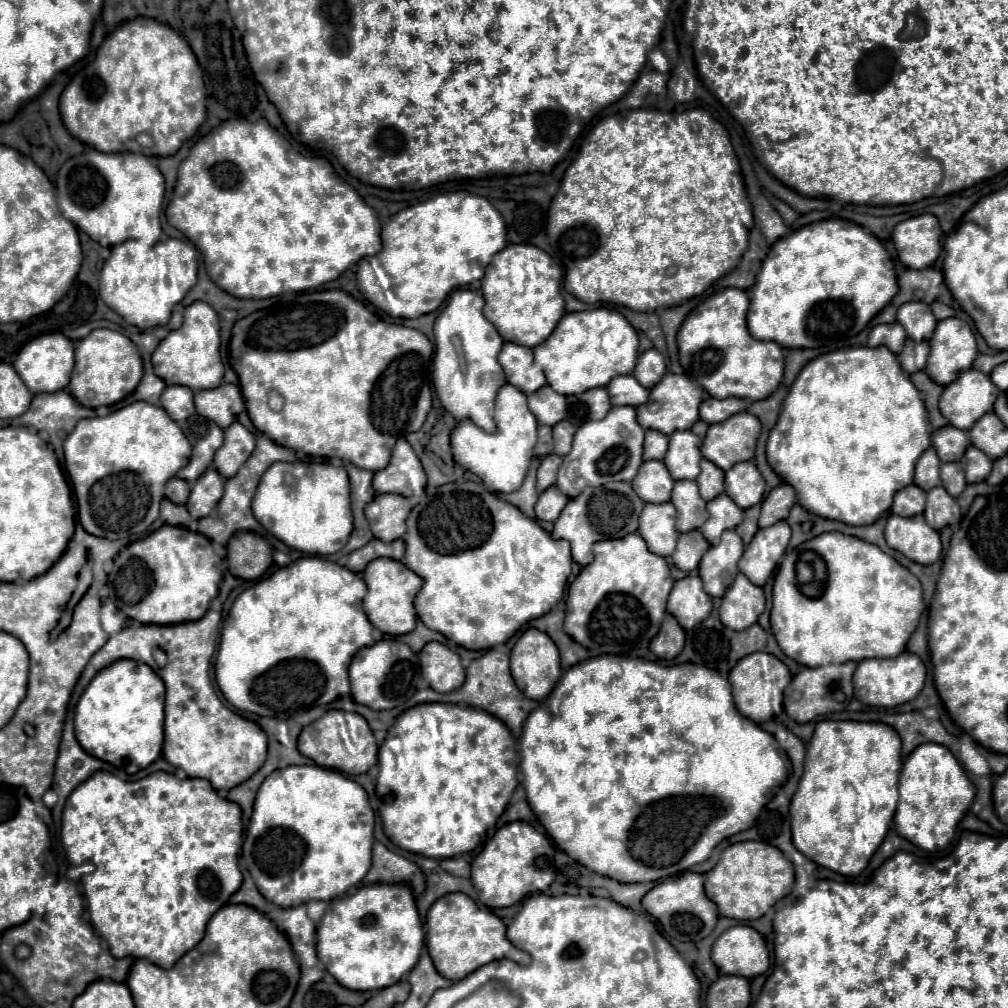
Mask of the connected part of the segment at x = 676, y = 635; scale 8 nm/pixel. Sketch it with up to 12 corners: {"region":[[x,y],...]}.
{"region":[[669,614],[649,648],[673,660],[685,644],[685,632]]}

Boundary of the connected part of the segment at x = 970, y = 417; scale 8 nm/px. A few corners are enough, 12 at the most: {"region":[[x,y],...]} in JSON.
{"region":[[981,370],[945,386],[939,408],[969,430],[993,410],[997,386]]}

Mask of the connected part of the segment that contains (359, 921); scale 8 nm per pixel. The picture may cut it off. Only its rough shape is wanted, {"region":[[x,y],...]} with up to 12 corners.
{"region":[[407,882],[329,902],[317,956],[349,990],[397,984],[423,924]]}

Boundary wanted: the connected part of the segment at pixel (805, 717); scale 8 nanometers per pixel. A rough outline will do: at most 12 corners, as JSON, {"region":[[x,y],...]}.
{"region":[[855,662],[801,668],[783,706],[799,724],[853,700]]}

